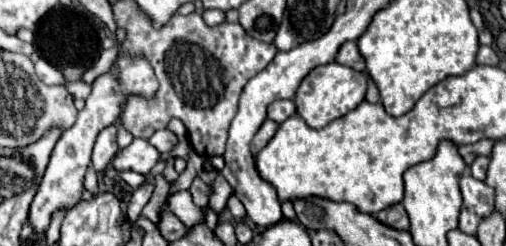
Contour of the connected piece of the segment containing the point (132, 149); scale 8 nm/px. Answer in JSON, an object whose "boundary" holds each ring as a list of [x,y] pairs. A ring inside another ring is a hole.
{"boundary":[[[133,139],[133,143],[129,147],[125,147],[123,151],[117,153],[117,157],[113,159],[113,167],[117,171],[131,169],[135,173],[149,175],[159,159],[161,159],[161,153],[149,141]]]}

